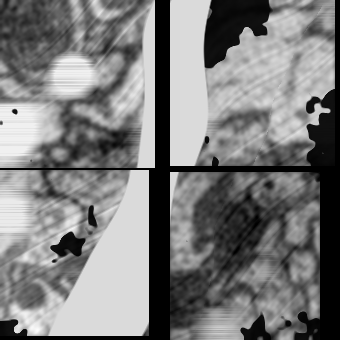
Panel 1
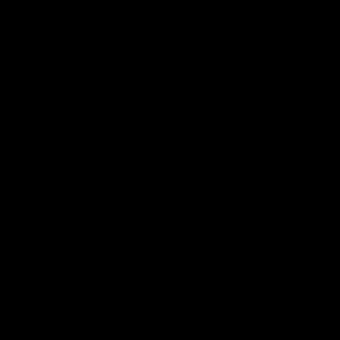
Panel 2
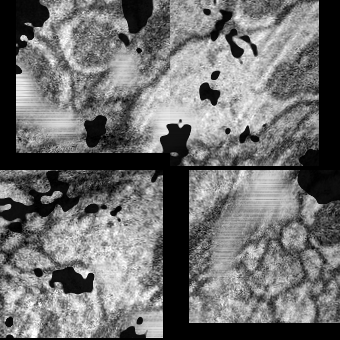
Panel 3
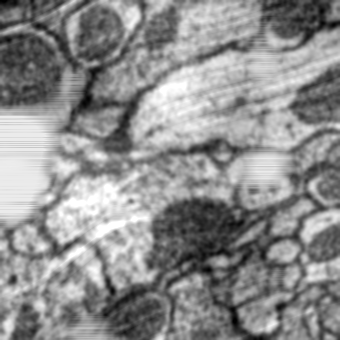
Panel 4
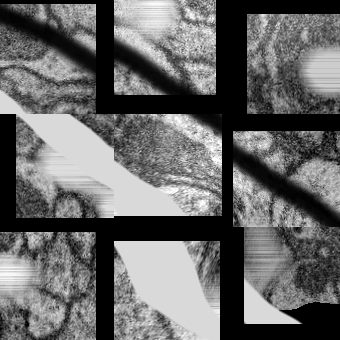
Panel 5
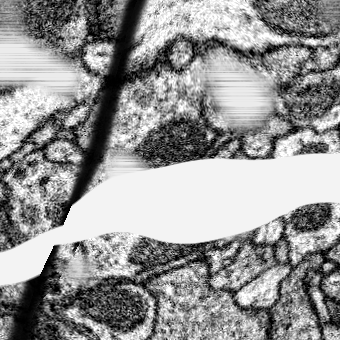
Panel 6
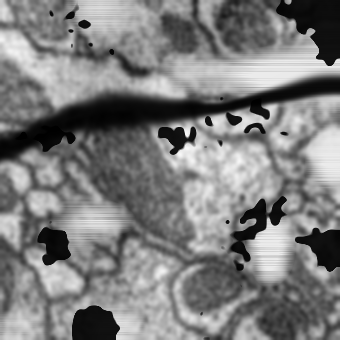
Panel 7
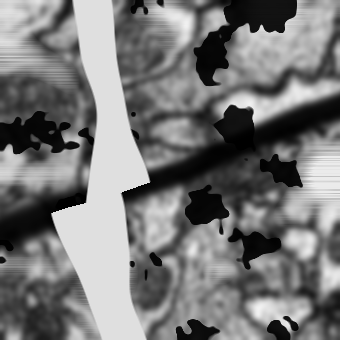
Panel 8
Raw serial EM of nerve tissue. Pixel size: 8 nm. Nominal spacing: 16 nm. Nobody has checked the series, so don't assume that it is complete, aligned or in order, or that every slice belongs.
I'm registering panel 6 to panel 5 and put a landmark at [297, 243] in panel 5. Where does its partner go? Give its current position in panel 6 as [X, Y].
[53, 304]

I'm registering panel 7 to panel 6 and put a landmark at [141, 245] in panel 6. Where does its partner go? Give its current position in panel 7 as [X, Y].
[183, 217]

